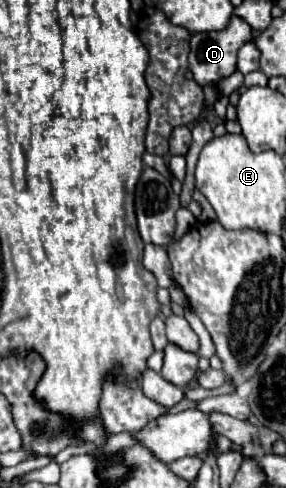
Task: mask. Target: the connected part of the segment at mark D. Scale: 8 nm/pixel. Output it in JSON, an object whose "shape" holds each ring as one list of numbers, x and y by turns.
{"shape":[[231,16,227,28,223,30,213,30,213,32,199,32,191,36,191,52,189,52,189,68,193,72,193,78,197,84,215,84,219,78,229,76,235,72,235,58,237,50,253,40,253,30,251,26,241,20,239,16]]}

